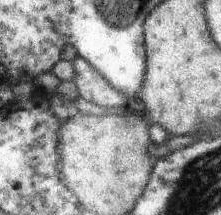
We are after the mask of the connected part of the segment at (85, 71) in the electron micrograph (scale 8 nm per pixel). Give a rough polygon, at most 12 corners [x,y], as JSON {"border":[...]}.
{"border":[[83,58],[72,82],[79,97],[105,109],[127,106],[125,96]]}

